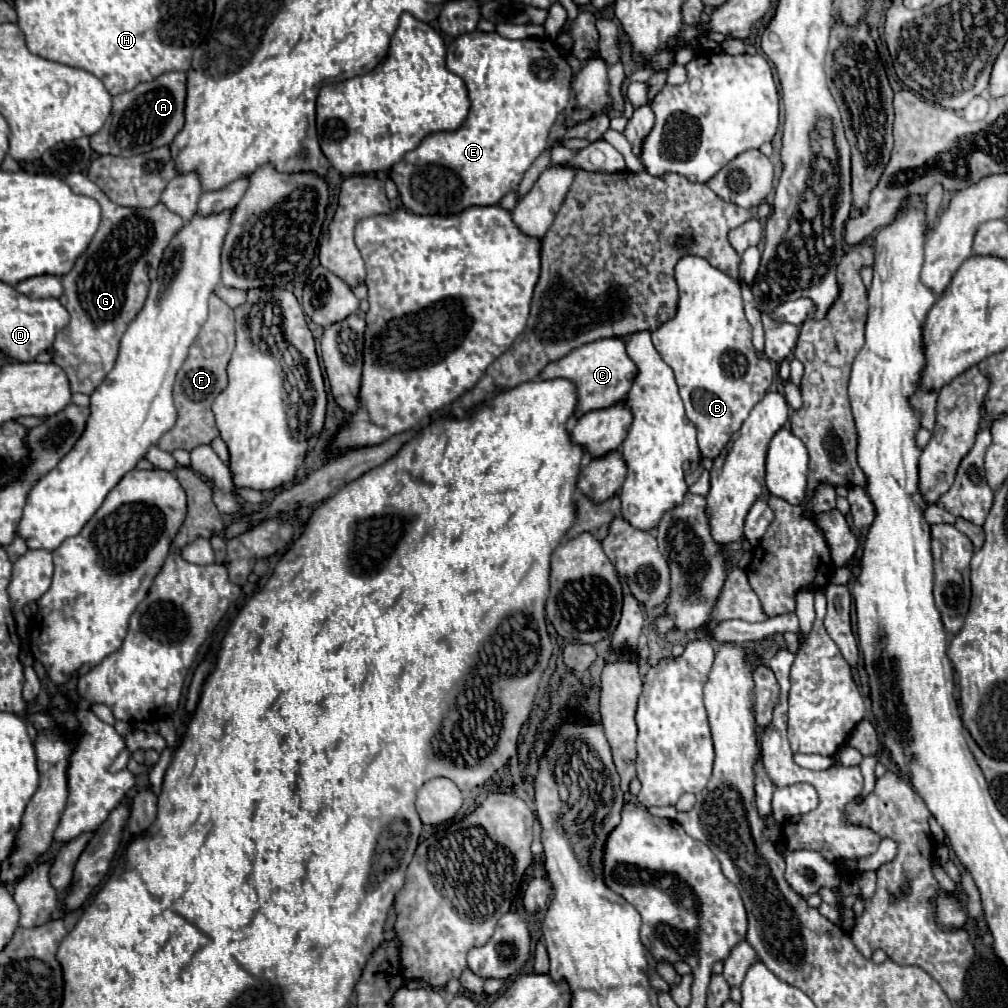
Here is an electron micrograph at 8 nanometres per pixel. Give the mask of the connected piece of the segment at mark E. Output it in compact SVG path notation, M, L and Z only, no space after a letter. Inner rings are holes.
M474 31L474 33L466 33L464 37L458 37L450 43L448 47L448 53L446 53L446 67L464 79L466 87L468 87L468 97L470 97L470 113L464 121L464 125L458 129L458 131L450 131L450 133L434 133L434 135L428 135L414 151L406 153L404 159L400 163L396 163L392 169L390 169L390 179L396 183L398 187L398 193L400 193L400 199L404 203L404 207L416 215L456 215L456 213L462 213L464 209L472 207L472 205L496 205L504 195L516 191L516 187L520 185L524 173L528 171L528 167L534 163L534 159L546 149L546 143L548 143L548 133L552 129L552 125L556 123L556 117L558 113L562 113L570 101L570 83L572 83L572 69L568 65L568 61L558 53L558 49L548 41L548 39L518 39L518 41L512 41L512 39L504 39L500 37L498 33L480 33L480 31Z

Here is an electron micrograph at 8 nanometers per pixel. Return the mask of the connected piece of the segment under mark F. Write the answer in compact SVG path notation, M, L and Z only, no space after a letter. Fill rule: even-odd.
M212 293L210 297L210 317L200 329L194 345L190 347L190 355L180 367L176 375L174 385L174 403L178 409L178 421L174 429L170 429L158 443L160 449L172 453L176 449L192 451L198 445L208 445L214 437L218 437L218 429L214 423L212 403L214 399L226 389L228 377L226 377L226 365L230 361L230 355L234 351L236 343L236 319L234 309L228 307L218 295Z

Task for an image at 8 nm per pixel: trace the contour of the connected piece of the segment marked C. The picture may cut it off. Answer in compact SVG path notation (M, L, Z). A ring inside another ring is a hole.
M610 337L610 339L604 339L604 341L592 341L588 345L582 345L582 347L574 349L572 353L568 353L566 357L562 357L554 363L548 363L542 369L540 379L544 379L544 381L548 381L548 379L568 379L576 385L578 405L576 405L574 417L578 419L578 417L582 417L590 411L608 409L608 407L616 405L628 393L634 375L636 375L636 365L626 355L622 339Z

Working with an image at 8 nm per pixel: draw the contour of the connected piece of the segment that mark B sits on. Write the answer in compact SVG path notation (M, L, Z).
M698 255L680 257L674 269L674 277L680 291L678 311L670 321L666 321L660 329L652 333L652 343L660 357L674 369L676 383L680 387L680 397L686 407L686 417L694 423L698 431L698 445L702 457L714 459L726 447L730 437L740 429L750 409L768 393L774 373L770 363L760 359L754 351L752 325L744 315L740 283L734 277L712 267L708 259Z

